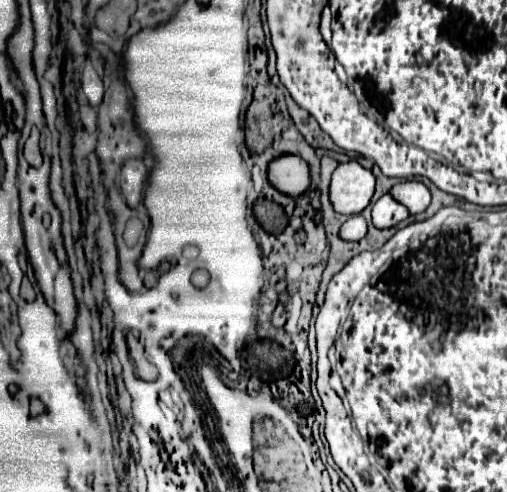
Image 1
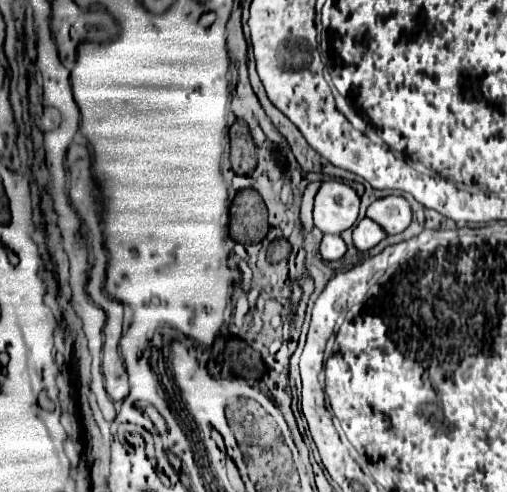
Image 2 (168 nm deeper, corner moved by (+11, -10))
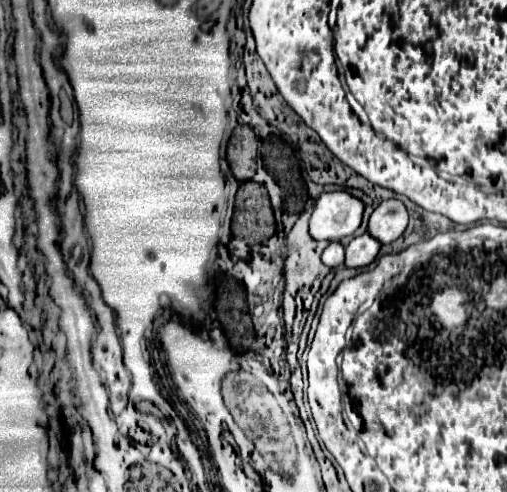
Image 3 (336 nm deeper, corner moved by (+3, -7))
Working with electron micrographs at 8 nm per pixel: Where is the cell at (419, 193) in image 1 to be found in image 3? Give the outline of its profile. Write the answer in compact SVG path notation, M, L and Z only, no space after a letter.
M385 200L381 202L369 218L367 232L379 244L391 244L397 240L407 228L407 210L401 200Z

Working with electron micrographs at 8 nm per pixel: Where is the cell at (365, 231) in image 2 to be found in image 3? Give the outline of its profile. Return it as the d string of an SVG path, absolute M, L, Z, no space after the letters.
M367 232L359 238L353 238L347 246L345 266L347 268L365 268L365 266L369 266L377 258L379 248L381 248L381 244L377 244L377 240L371 238Z

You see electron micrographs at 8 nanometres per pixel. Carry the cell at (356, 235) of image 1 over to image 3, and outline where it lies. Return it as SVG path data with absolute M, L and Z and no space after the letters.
M331 242L331 244L323 250L321 260L323 260L323 264L329 266L329 268L343 266L343 260L345 260L345 248L343 248L339 242Z

